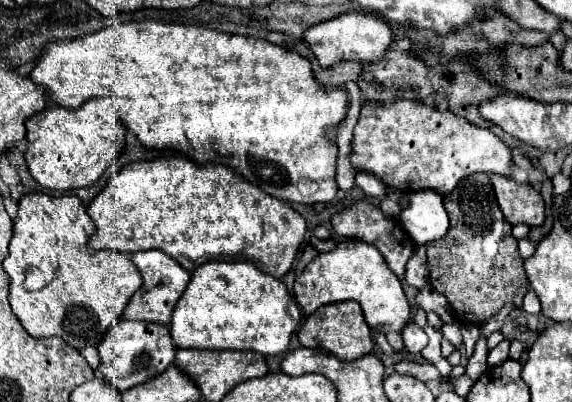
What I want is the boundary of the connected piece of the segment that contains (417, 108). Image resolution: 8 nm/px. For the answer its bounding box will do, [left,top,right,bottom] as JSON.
[350,98,510,196]

